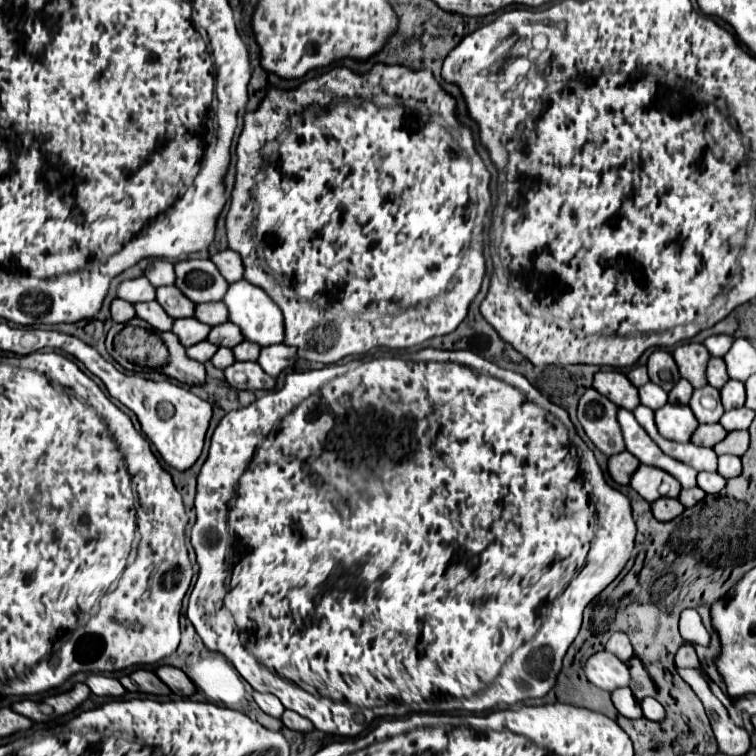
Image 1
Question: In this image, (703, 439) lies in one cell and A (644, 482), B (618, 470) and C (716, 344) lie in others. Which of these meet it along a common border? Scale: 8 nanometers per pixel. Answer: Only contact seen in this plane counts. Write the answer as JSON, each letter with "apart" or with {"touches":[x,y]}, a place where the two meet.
{"A":"apart","B":"apart","C":"apart"}

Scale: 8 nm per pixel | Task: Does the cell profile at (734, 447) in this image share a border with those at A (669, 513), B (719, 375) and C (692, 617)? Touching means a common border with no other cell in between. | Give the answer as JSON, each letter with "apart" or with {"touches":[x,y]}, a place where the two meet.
{"A":"apart","B":"apart","C":"apart"}

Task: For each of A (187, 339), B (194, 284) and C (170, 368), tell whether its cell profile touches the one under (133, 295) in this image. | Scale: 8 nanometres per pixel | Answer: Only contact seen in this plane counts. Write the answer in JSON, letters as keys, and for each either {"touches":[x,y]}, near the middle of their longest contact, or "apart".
{"A":"apart","B":"apart","C":"apart"}

